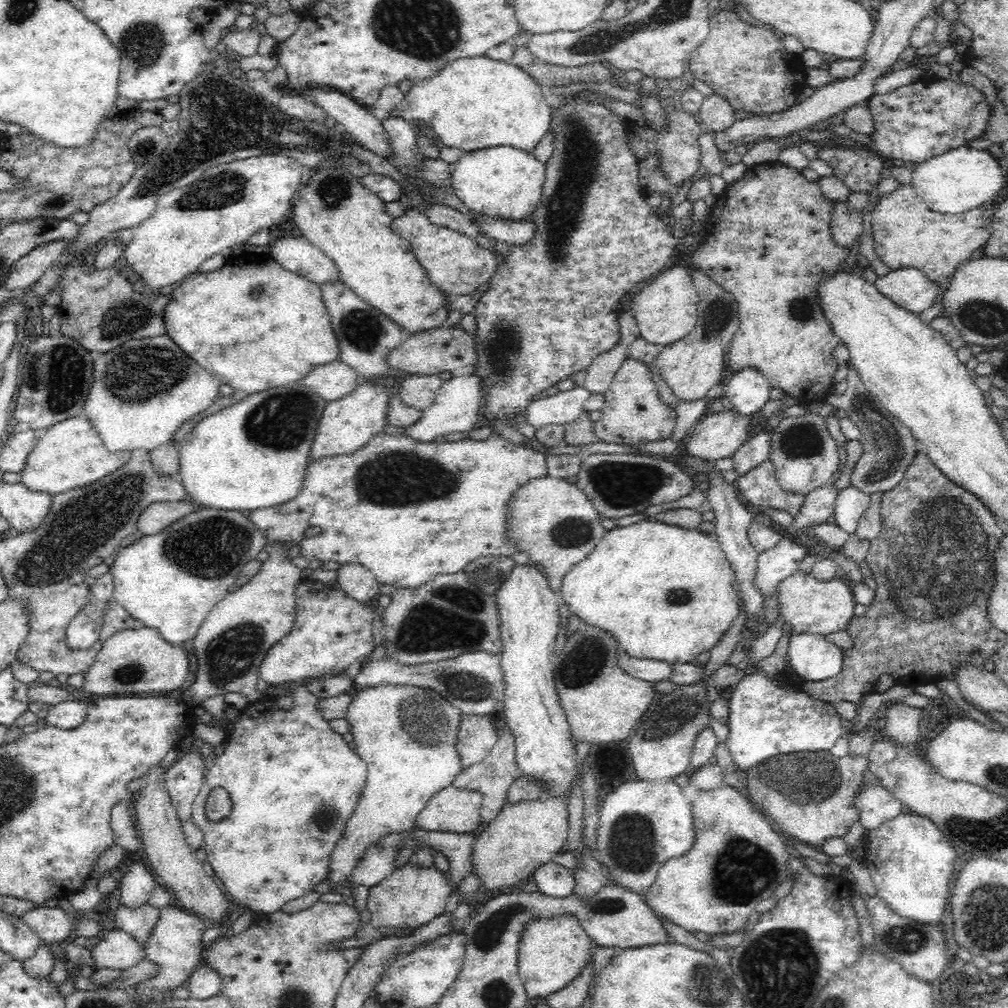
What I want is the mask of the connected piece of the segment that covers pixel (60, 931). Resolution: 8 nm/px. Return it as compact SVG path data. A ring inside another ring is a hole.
M36 906L20 917L48 946L72 934L72 916L60 907Z

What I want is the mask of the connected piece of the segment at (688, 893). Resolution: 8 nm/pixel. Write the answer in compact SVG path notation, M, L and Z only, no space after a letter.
M732 786L700 792L698 800L692 802L691 818L695 841L686 854L671 858L660 868L658 878L645 894L647 906L655 914L661 914L671 924L687 931L700 930L709 935L736 932L751 923L757 911L756 906L772 897L780 884L792 876L792 855L768 819L752 810L751 805Z

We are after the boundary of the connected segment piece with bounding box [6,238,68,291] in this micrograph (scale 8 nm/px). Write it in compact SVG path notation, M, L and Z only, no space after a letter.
M60 238L60 241L34 248L30 254L14 264L6 280L6 288L10 291L31 288L50 267L64 257L67 244L65 238Z

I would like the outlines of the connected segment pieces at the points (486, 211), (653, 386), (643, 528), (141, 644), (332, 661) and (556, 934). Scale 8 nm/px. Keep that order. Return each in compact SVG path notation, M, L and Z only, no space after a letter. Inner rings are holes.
M495 146L470 151L452 166L452 192L478 215L494 219L529 220L542 198L545 163L513 146Z
M626 359L618 369L610 388L603 393L606 397L601 408L602 417L593 423L597 440L634 447L640 443L668 440L674 430L676 414L658 400L657 389L657 379L647 364L639 360Z
M654 520L636 522L624 528L616 527L613 530L609 530L599 542L599 545L585 559L582 559L565 574L559 590L559 601L568 606L568 610L570 610L572 615L576 614L578 618L581 618L583 624L590 624L602 630L607 630L611 636L617 638L619 646L632 658L664 661L672 665L697 663L698 655L702 654L702 652L710 652L742 611L742 608L738 605L740 596L737 583L735 582L735 572L731 567L730 561L725 557L725 552L719 545L716 536L701 532L698 529L684 529L680 526L659 521L655 522Z
M153 628L116 632L102 645L86 670L82 690L103 697L132 697L140 692L176 690L188 676L188 659L182 646L171 645Z
M305 578L294 586L296 616L292 629L278 640L264 657L259 676L271 685L297 682L304 678L320 680L334 670L347 670L355 662L366 663L376 645L372 634L375 602L358 602L347 596L336 582L324 583Z
M572 915L534 918L523 930L518 945L518 970L526 996L544 999L568 986L592 961L591 938Z

